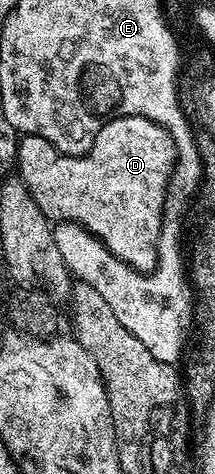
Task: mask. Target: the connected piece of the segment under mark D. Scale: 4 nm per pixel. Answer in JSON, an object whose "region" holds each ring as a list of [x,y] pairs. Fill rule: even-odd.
{"region":[[[116,116],[102,126],[102,129],[98,132],[97,140],[84,156],[68,156],[65,153],[61,153],[59,149],[56,149],[51,142],[42,136],[25,134],[20,139],[21,141],[17,144],[17,168],[21,171],[18,172],[19,178],[24,181],[31,198],[35,198],[35,206],[39,206],[39,210],[43,210],[43,214],[50,222],[76,222],[80,227],[88,228],[94,233],[101,234],[101,231],[109,224],[109,204],[113,204],[113,240],[111,239],[113,253],[125,264],[131,265],[137,272],[151,272],[156,268],[167,187],[169,187],[170,176],[174,173],[174,164],[177,163],[177,147],[168,130],[142,116]]]}

